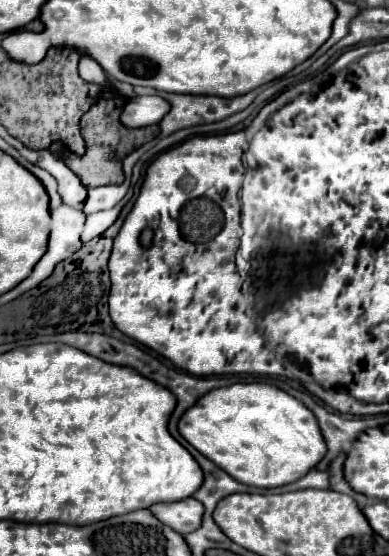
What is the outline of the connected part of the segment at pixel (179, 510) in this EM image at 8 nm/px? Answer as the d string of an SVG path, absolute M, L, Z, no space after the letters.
M182 499L176 503L160 503L156 507L150 507L150 511L162 521L168 523L174 531L180 531L180 535L192 533L202 525L202 515L204 515L204 505L194 499Z

